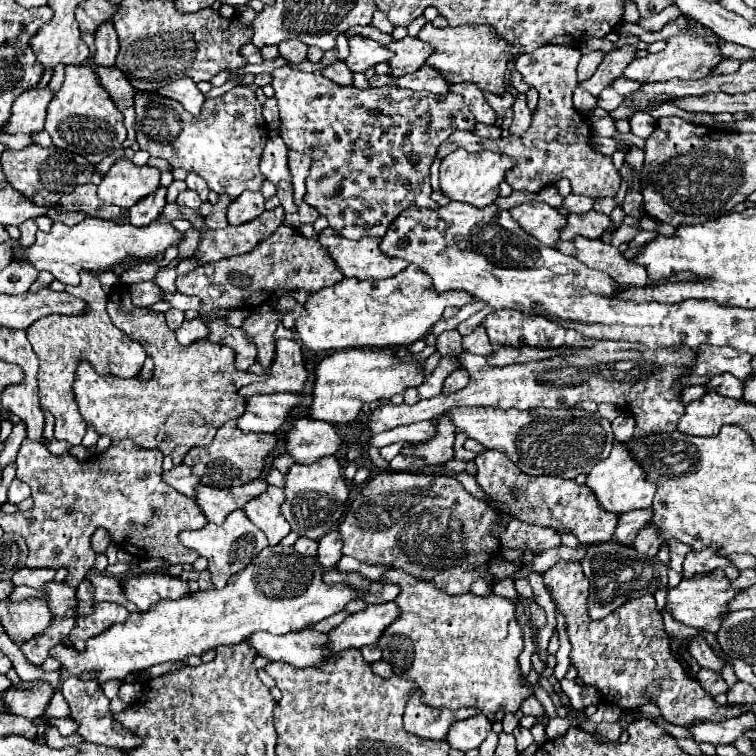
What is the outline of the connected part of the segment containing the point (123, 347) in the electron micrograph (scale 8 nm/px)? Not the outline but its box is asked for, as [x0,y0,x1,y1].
[26,270,146,444]

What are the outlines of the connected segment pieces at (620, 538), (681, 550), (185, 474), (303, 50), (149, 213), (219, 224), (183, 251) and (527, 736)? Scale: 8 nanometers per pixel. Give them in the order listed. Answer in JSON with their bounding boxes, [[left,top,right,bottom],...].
[[614,510,652,546],[668,540,690,572],[162,464,200,498],[278,40,308,64],[128,186,166,226],[206,196,230,228],[170,228,200,266],[514,726,534,752]]

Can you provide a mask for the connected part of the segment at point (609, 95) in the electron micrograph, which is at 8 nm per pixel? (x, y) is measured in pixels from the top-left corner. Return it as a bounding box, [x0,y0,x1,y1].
[598,86,622,112]

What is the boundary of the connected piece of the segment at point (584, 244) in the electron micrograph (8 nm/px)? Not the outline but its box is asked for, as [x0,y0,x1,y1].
[572,238,648,286]

